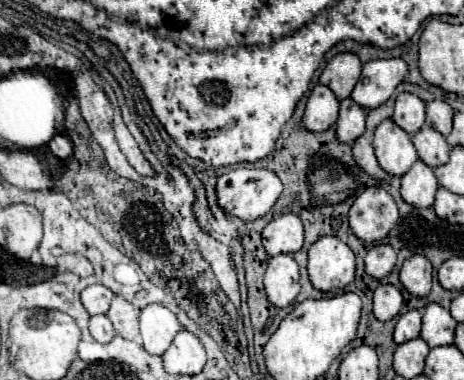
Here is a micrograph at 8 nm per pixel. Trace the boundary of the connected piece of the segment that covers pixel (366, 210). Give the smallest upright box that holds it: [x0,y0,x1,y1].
[350,186,398,242]

